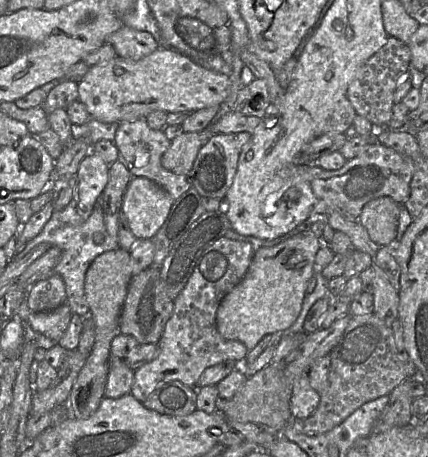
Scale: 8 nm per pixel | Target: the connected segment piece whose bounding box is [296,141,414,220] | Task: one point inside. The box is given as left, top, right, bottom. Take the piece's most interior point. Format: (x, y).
(378, 171)

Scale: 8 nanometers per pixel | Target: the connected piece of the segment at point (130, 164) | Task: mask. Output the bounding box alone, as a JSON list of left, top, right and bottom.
[113,119,192,200]

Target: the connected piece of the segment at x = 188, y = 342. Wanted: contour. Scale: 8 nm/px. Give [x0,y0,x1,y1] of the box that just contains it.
[131,237,255,403]

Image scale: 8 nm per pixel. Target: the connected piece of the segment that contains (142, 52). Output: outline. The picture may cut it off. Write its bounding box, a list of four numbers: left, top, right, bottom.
[106,25,159,61]

